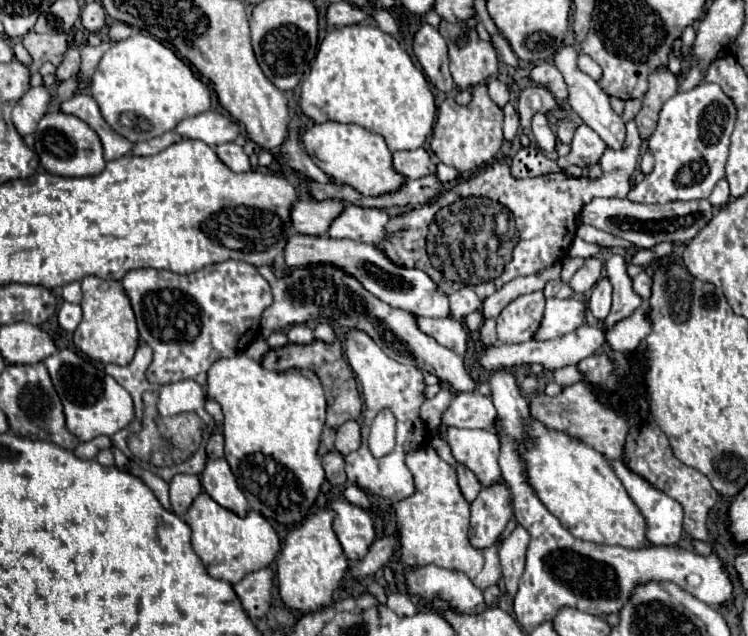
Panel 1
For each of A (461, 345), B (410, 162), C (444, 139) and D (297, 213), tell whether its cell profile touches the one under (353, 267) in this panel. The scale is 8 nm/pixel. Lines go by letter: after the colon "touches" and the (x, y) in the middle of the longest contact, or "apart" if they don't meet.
A: touches (431, 317)
B: apart
C: apart
D: touches (308, 234)

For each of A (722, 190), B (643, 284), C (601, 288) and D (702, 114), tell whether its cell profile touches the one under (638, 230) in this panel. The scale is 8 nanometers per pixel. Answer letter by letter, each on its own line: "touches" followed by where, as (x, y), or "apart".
A: touches (711, 204)
B: apart
C: apart
D: touches (664, 203)

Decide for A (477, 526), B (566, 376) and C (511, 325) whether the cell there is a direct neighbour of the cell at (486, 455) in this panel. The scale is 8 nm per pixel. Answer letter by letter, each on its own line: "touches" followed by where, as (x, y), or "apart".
A: touches (493, 484)
B: apart
C: apart

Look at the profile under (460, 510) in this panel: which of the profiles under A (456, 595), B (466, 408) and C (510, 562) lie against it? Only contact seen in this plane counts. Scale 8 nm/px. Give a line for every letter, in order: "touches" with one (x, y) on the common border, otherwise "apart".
A: touches (450, 570)
B: apart
C: touches (499, 563)

